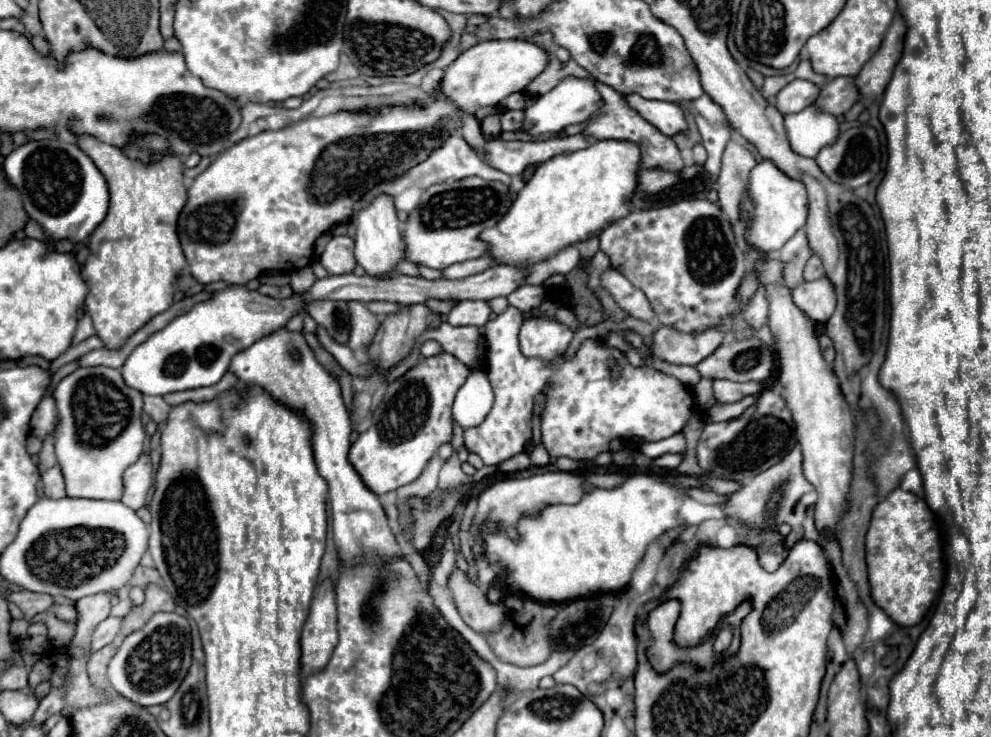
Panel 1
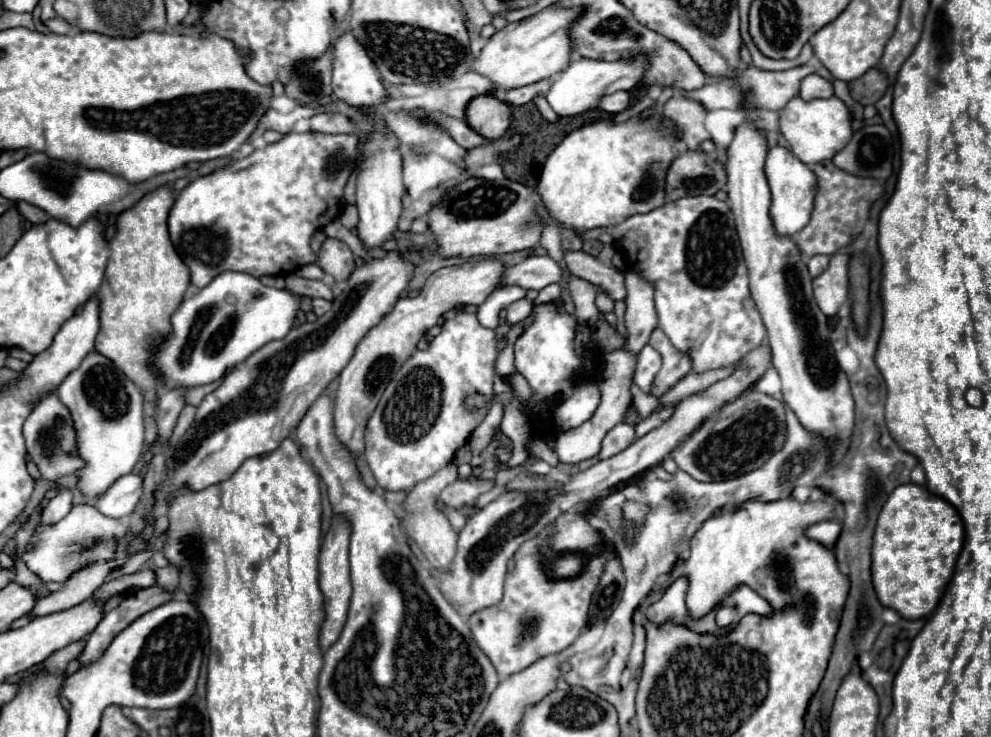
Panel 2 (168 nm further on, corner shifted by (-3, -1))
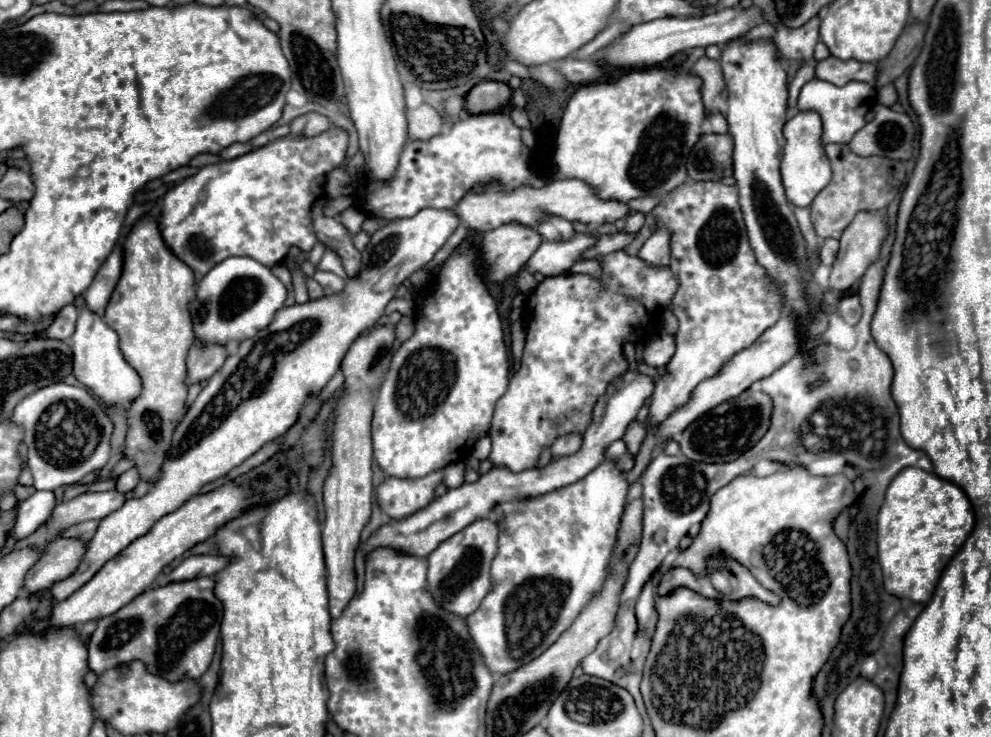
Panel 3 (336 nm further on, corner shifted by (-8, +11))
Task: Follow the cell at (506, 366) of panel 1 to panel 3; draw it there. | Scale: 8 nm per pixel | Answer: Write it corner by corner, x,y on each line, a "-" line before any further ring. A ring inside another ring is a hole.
658,333
656,337
646,341
642,357
644,357
646,365
658,367
658,365
666,365
670,361
672,353
674,353
674,339
666,333

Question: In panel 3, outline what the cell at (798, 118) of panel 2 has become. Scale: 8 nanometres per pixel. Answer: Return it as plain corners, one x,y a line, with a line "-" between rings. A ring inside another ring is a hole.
812,79
808,81
798,97
798,111
816,111
822,117
822,143
848,143
858,129
866,125
864,115
870,109
870,97
874,95
876,89
872,89
870,83
862,81
850,81
844,87
828,85
826,81

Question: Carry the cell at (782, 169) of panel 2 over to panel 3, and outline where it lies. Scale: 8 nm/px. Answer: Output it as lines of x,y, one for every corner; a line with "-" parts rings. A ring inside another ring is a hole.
796,113
784,125
784,139
786,145
784,145
780,171
782,171
786,197
792,207
810,207
814,197
828,185
832,177
824,145
820,145
820,117
816,117
816,113

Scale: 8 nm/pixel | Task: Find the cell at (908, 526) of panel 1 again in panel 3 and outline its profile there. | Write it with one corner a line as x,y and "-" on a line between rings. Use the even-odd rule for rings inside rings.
920,467
902,469
890,483
884,505
878,513
878,561
884,575
884,589
900,599
906,597
916,603
928,603
942,575
942,569
956,555
958,545
966,541
972,527
974,527
972,505
958,485
938,479
938,475
928,473

